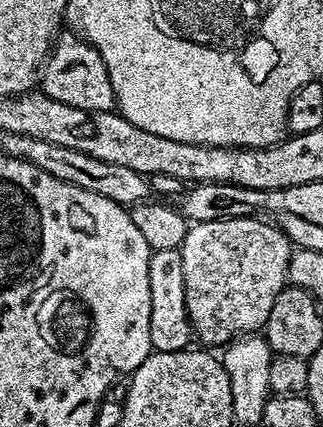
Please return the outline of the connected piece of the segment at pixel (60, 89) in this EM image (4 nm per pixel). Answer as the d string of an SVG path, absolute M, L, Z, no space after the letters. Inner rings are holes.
M60 36L56 40L41 73L47 77L45 92L49 99L57 103L69 103L69 107L81 107L81 111L96 113L97 111L112 112L117 102L113 83L109 83L109 71L101 59L101 55L82 36Z

